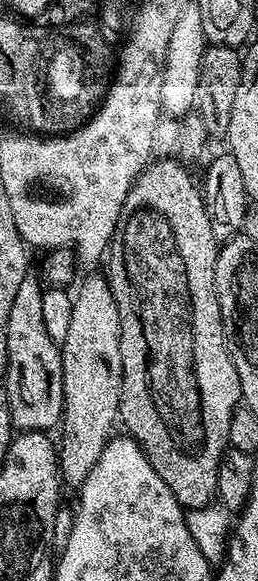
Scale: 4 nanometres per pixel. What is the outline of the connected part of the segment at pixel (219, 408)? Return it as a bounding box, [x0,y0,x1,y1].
[108,157,242,509]

